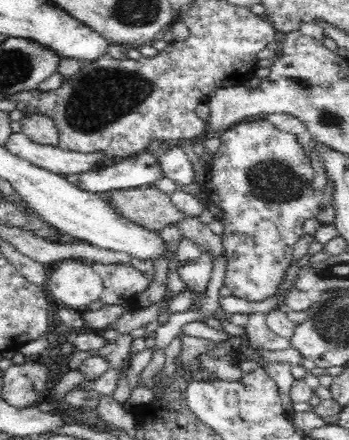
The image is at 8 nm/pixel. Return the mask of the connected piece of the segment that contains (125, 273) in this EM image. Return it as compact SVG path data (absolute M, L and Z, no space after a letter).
M95 262L91 265L104 284L100 297L104 305L134 307L137 295L147 290L151 284L151 279L143 276L143 273L133 266L103 264L102 262Z

